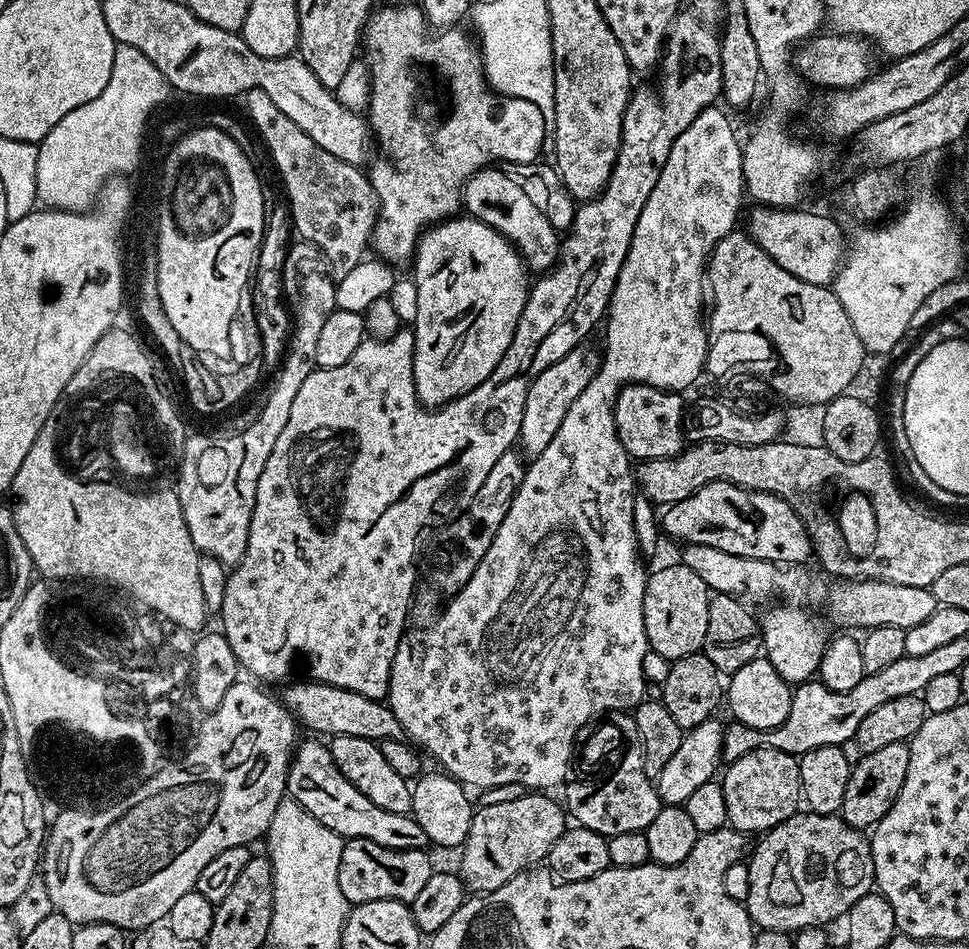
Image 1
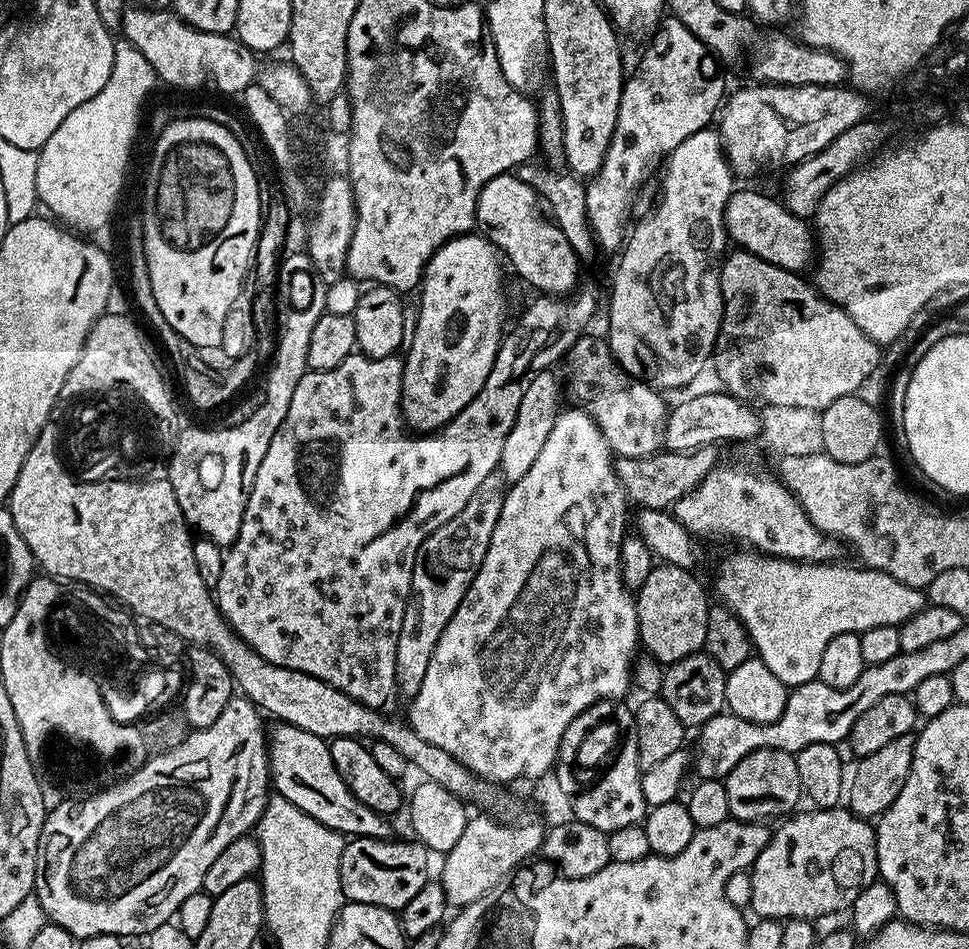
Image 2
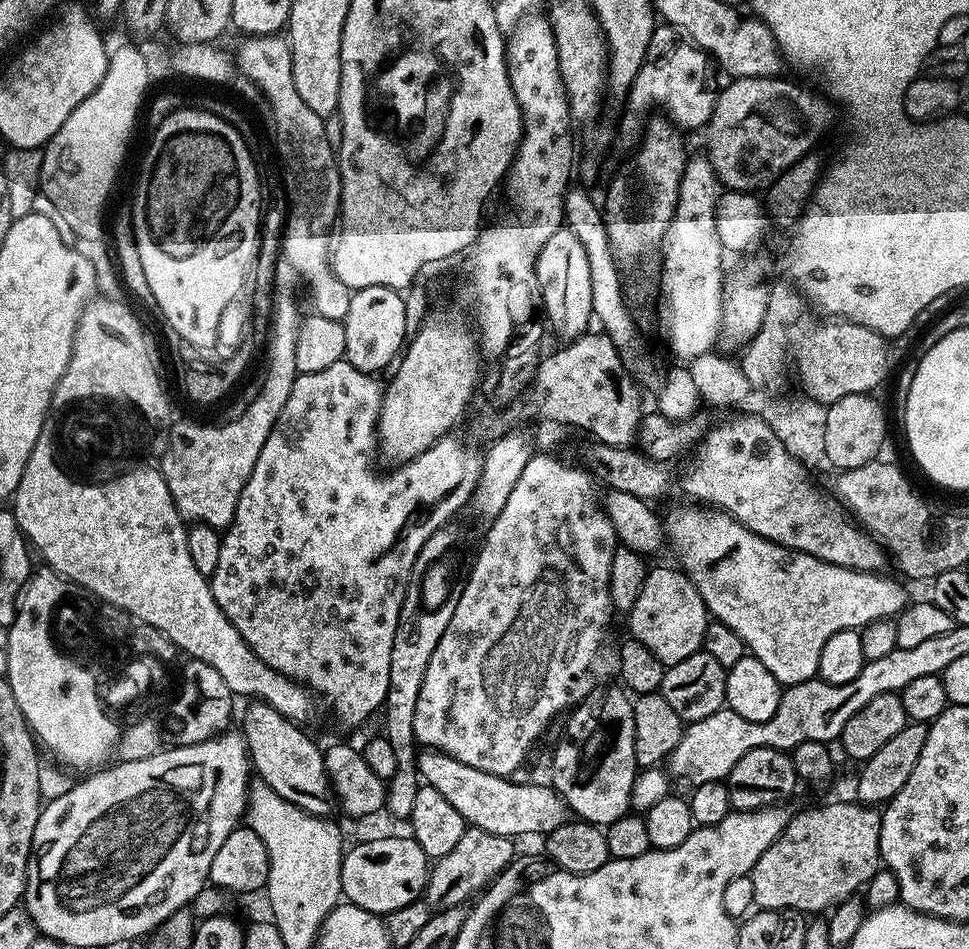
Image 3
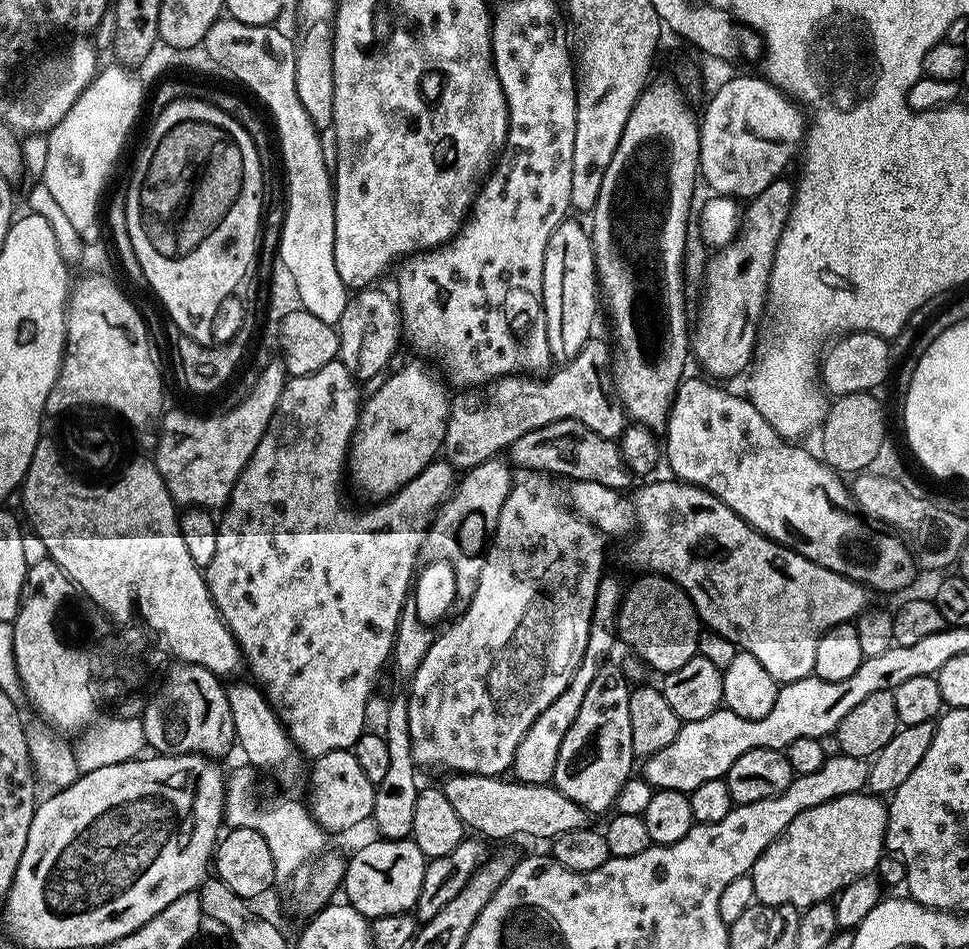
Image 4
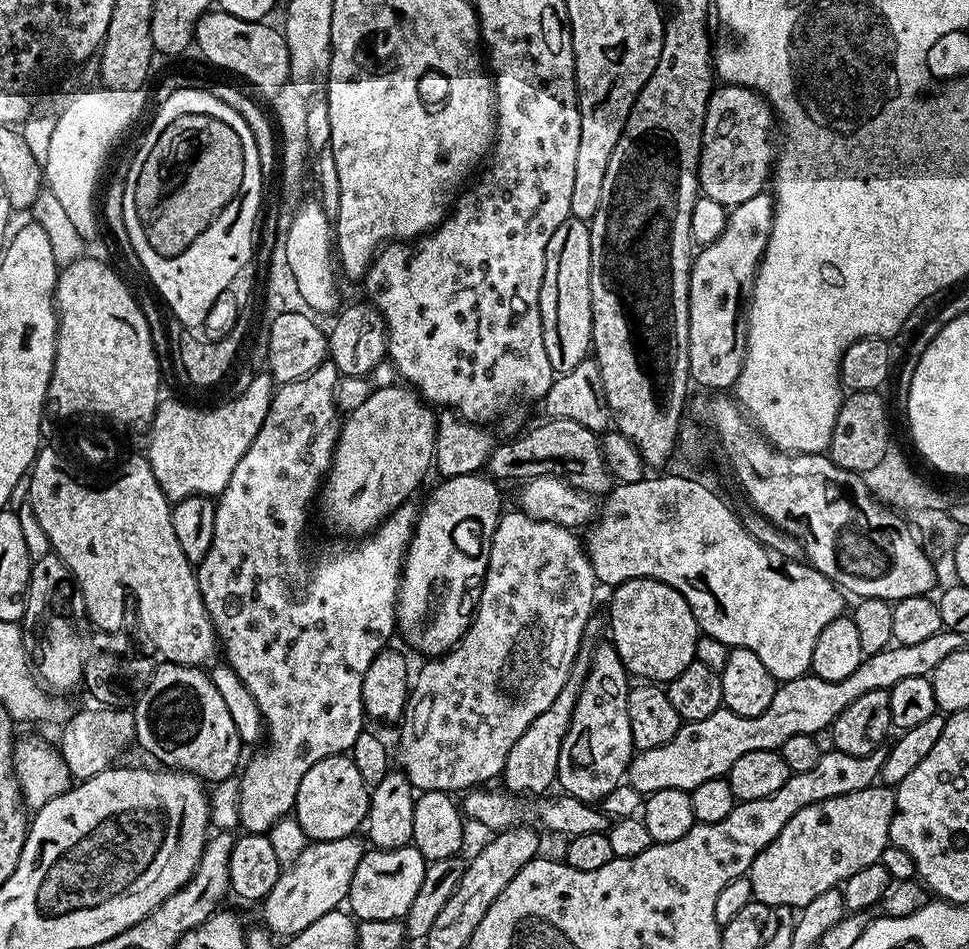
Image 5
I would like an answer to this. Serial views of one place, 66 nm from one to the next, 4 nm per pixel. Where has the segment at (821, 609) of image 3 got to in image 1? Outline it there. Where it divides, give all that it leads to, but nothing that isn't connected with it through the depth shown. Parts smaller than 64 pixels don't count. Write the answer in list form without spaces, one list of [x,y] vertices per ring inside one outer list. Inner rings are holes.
[[[840,580],[828,592],[828,616],[836,624],[849,624],[852,628],[867,630],[874,626],[898,626],[905,629],[918,626],[930,618],[937,608],[931,588],[898,586],[881,580]],[[780,602],[769,608],[772,609],[765,616],[759,617],[760,639],[766,659],[772,663],[774,670],[778,670],[778,674],[782,674],[787,684],[799,686],[811,681],[820,671],[822,654],[830,639],[829,633],[824,633],[823,626],[807,612],[807,607]]]

